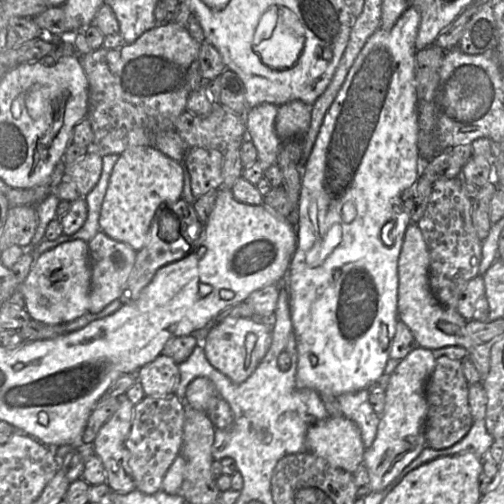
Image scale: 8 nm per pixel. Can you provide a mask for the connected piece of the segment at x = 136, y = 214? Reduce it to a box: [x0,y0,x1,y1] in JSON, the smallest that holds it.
[99,145,184,251]

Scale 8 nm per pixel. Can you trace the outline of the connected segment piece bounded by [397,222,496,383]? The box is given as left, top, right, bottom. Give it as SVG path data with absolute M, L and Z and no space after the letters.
M411 222L405 233L398 260L398 319L412 332L419 347L438 348L460 346L473 358L481 377L481 383L490 369L490 348L496 340L488 343L475 342L467 334L467 321L457 312L442 306L432 294L429 285L429 252L418 225Z

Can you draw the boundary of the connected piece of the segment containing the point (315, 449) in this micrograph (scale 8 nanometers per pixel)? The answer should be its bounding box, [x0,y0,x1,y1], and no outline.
[305,416,366,473]

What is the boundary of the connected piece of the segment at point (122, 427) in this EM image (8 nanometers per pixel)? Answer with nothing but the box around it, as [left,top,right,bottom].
[91,395,136,494]

